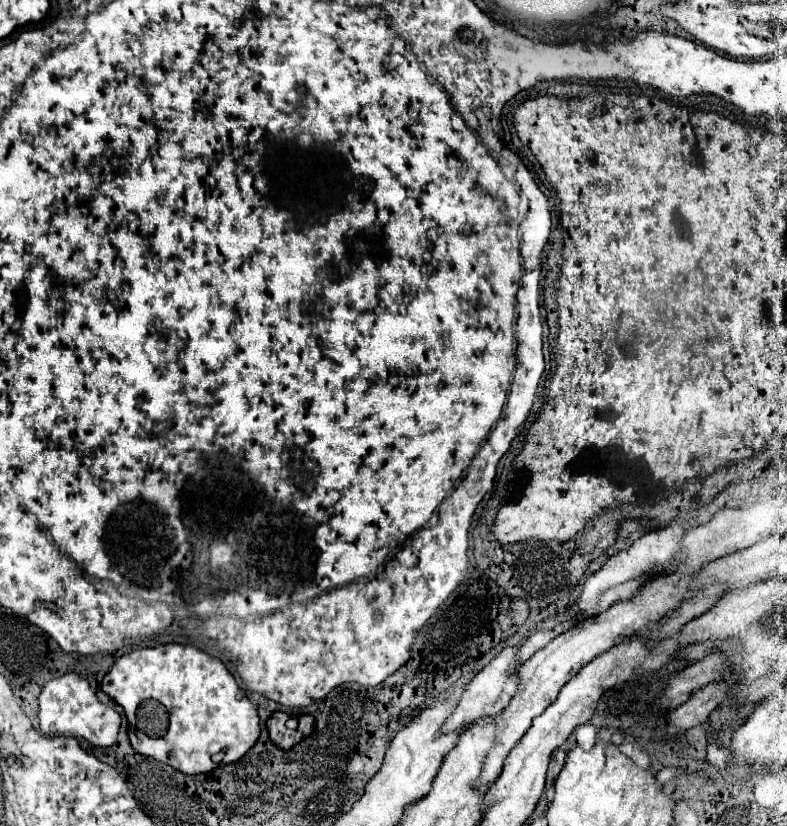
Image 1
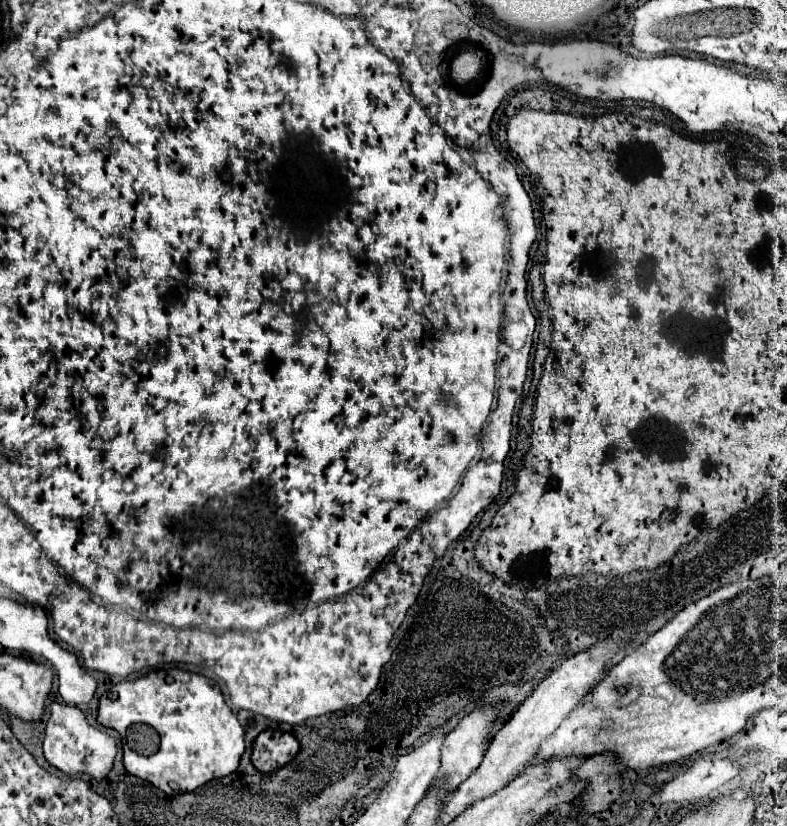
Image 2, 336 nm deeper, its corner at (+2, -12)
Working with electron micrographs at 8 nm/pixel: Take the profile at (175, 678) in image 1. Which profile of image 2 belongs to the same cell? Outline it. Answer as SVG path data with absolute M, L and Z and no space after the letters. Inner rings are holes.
M180 668L154 670L132 682L120 682L112 686L100 698L98 724L116 730L122 738L122 744L130 748L124 750L124 768L130 774L160 788L166 796L192 792L214 778L232 774L238 768L240 756L244 754L244 728L224 702L220 686L200 674Z

